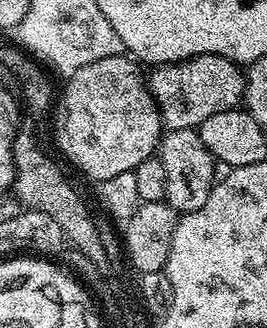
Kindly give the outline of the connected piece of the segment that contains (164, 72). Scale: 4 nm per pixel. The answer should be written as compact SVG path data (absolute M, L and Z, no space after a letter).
M203 54L177 64L156 65L148 73L147 87L166 129L200 129L201 124L211 118L211 114L223 114L223 110L236 108L244 101L245 72L232 60L219 54Z

